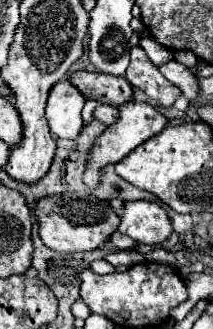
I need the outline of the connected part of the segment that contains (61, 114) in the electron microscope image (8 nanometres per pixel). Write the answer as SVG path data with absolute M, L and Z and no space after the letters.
M60 80L60 84L52 86L52 92L48 96L46 104L46 120L50 126L50 132L56 138L68 138L74 140L82 130L82 106L84 96L76 86L72 86L68 80Z

